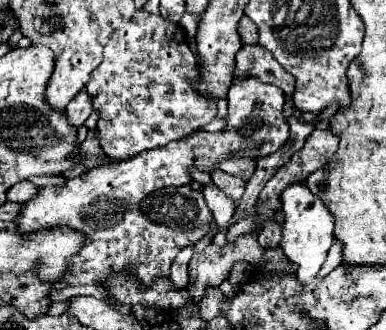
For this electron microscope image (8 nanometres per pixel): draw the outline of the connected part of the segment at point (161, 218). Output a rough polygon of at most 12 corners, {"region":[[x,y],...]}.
{"region":[[159,189],[141,207],[149,219],[179,231],[213,217],[201,191]]}

